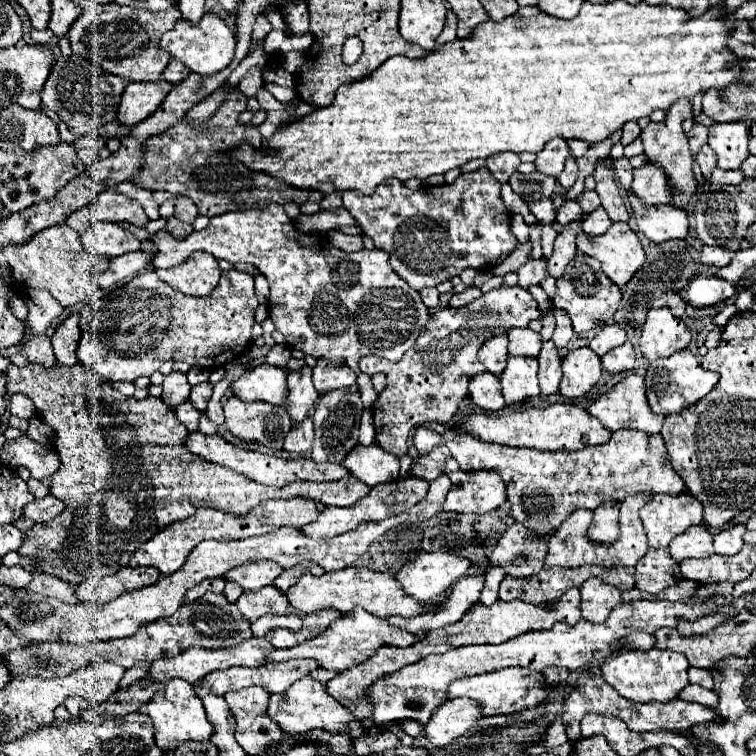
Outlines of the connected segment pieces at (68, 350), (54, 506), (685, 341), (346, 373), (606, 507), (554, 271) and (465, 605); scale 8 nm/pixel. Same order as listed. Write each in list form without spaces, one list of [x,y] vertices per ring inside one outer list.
[[[72,313],[66,321],[62,321],[52,335],[52,349],[56,355],[56,361],[62,365],[74,365],[76,359],[76,347],[80,341],[80,327],[78,327],[80,313]]]
[[[52,495],[44,497],[44,499],[34,499],[32,503],[28,503],[24,507],[24,517],[32,519],[34,523],[46,523],[50,519],[54,519],[56,515],[60,515],[64,511],[64,503]]]
[[[662,307],[648,311],[640,339],[640,353],[648,361],[670,357],[676,351],[686,349],[690,341],[692,341],[692,331],[682,323],[682,319],[674,317],[670,309]]]
[[[318,361],[312,371],[312,377],[314,377],[314,387],[320,395],[334,389],[346,389],[356,383],[356,373],[352,369],[348,369],[346,365],[332,367],[328,361]]]
[[[606,501],[594,509],[594,519],[588,531],[592,541],[608,545],[618,539],[618,507],[618,501]]]
[[[574,221],[568,225],[568,231],[558,235],[554,253],[552,253],[552,257],[548,257],[548,267],[546,267],[550,277],[554,277],[554,279],[562,277],[566,265],[574,259],[574,255],[576,255],[574,239],[576,239],[576,229],[580,229],[580,225],[582,225],[582,221]]]
[[[484,573],[482,575],[474,575],[474,577],[462,577],[462,581],[458,581],[452,589],[452,593],[440,603],[440,607],[434,613],[424,613],[424,615],[416,615],[410,619],[402,619],[402,617],[392,617],[392,625],[410,631],[410,633],[418,633],[418,631],[432,631],[432,629],[440,629],[446,625],[452,625],[456,621],[460,621],[464,617],[464,613],[478,603],[480,599],[480,591],[484,585]]]

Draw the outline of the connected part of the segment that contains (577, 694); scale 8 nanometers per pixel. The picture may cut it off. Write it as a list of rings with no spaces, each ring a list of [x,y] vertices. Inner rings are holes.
[[[598,667],[582,671],[580,677],[578,677],[578,685],[574,689],[570,689],[570,693],[564,699],[562,721],[564,727],[566,727],[566,735],[568,735],[570,741],[578,741],[582,737],[580,735],[580,723],[586,713],[620,717],[628,725],[628,729],[632,729],[636,733],[646,733],[646,731],[676,731],[676,733],[690,735],[692,727],[696,727],[700,723],[708,723],[708,721],[718,721],[720,719],[714,709],[698,705],[698,703],[688,703],[688,701],[682,701],[682,699],[674,699],[670,703],[634,703],[634,701],[622,697],[614,687],[610,687],[604,681],[602,671]]]

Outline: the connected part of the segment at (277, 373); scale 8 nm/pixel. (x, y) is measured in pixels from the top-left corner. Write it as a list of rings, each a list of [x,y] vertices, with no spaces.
[[[268,363],[250,367],[244,375],[230,383],[230,391],[246,403],[266,401],[272,405],[282,405],[286,393],[286,371]]]

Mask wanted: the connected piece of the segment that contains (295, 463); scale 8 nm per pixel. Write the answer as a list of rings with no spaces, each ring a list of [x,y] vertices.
[[[200,431],[190,433],[188,441],[186,441],[186,449],[190,449],[194,455],[202,457],[204,461],[228,467],[244,477],[248,477],[250,481],[256,481],[260,485],[274,485],[274,487],[284,487],[292,481],[314,481],[314,483],[322,483],[322,481],[338,481],[346,475],[350,475],[350,471],[344,465],[334,465],[334,463],[314,463],[308,457],[302,459],[278,459],[274,455],[268,453],[258,453],[258,451],[244,451],[238,449],[236,445],[228,443],[226,439],[222,439],[220,435],[202,435]]]

